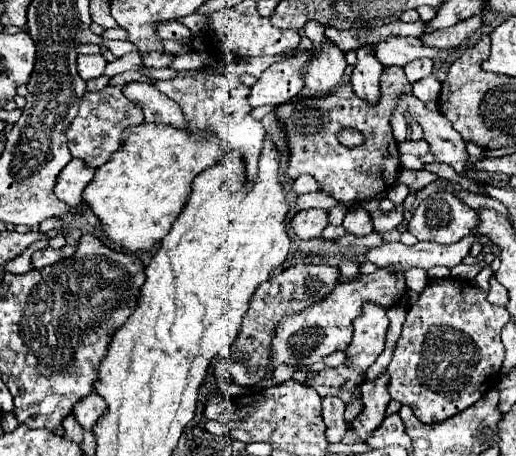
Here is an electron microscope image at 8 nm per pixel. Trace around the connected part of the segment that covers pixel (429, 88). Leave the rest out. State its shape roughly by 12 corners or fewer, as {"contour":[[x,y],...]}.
{"contour":[[435,76],[413,84],[421,102],[437,100],[441,82]]}

